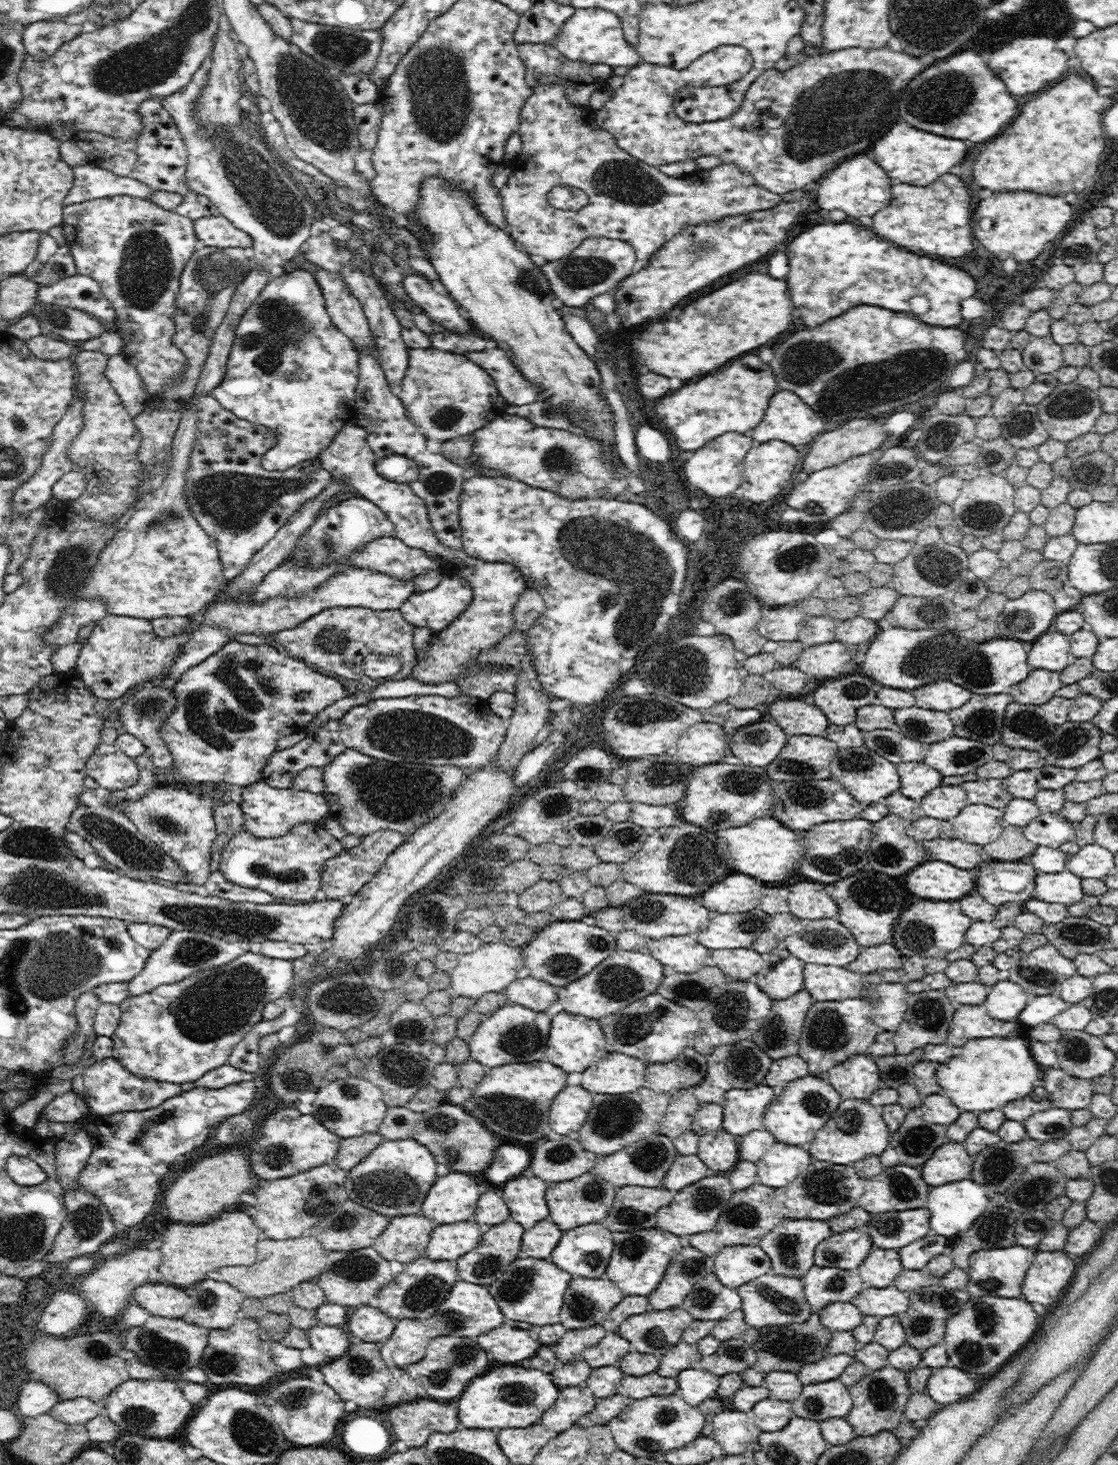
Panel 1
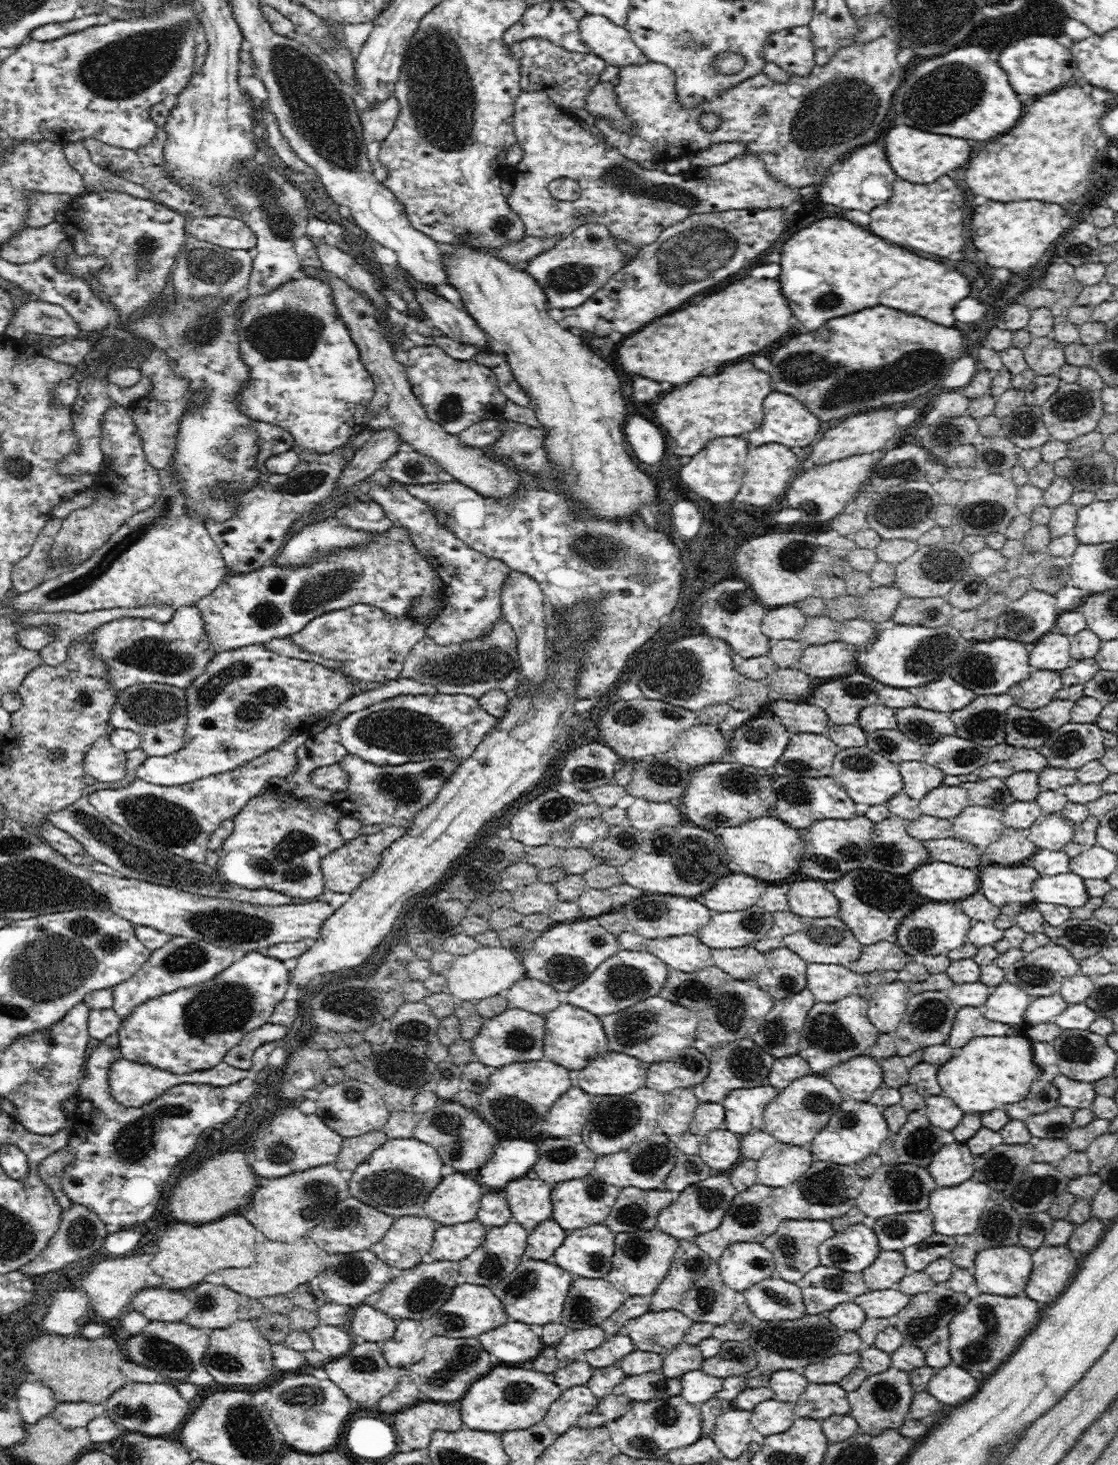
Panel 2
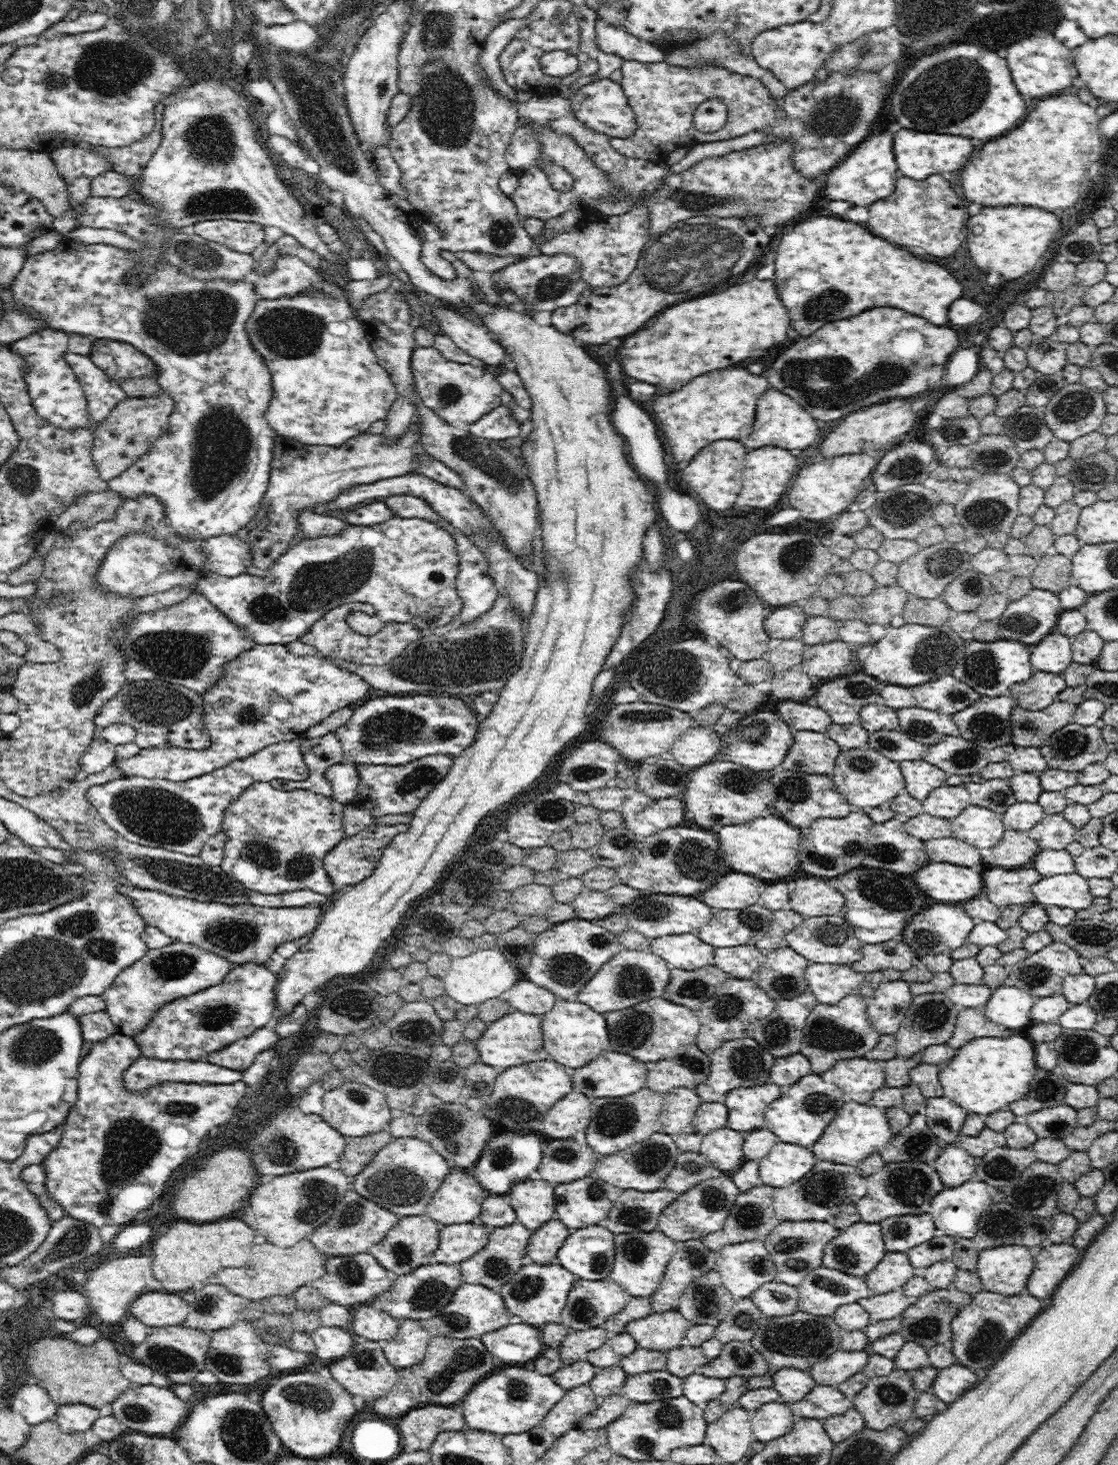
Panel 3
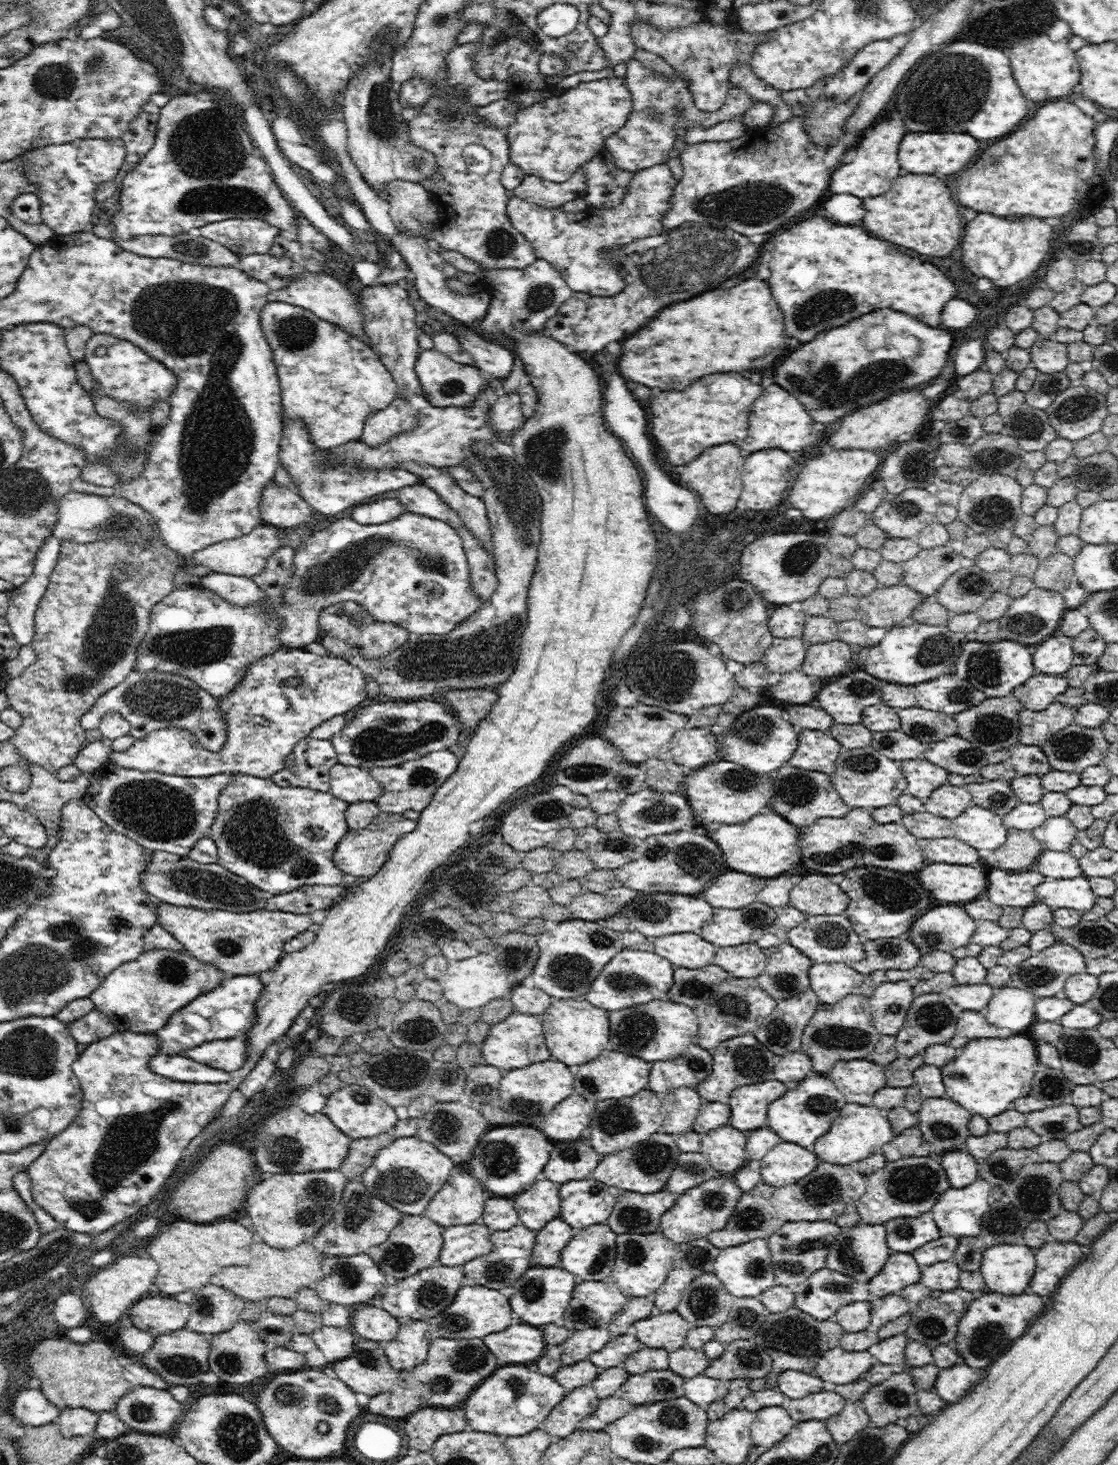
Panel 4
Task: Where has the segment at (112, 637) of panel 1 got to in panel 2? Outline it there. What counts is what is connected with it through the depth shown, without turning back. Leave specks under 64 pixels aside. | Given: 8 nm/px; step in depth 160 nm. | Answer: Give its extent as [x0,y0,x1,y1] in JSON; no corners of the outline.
[91,604,216,693]

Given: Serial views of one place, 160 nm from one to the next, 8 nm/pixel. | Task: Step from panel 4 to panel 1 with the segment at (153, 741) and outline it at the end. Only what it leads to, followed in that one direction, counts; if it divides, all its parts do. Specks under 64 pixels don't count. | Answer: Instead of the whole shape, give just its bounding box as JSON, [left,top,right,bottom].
[154,640,349,787]

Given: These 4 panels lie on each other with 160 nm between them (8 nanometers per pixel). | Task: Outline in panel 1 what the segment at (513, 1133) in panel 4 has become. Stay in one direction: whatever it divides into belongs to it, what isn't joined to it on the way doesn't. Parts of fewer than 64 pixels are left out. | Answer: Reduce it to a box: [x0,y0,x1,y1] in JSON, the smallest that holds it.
[483,1143,531,1185]

